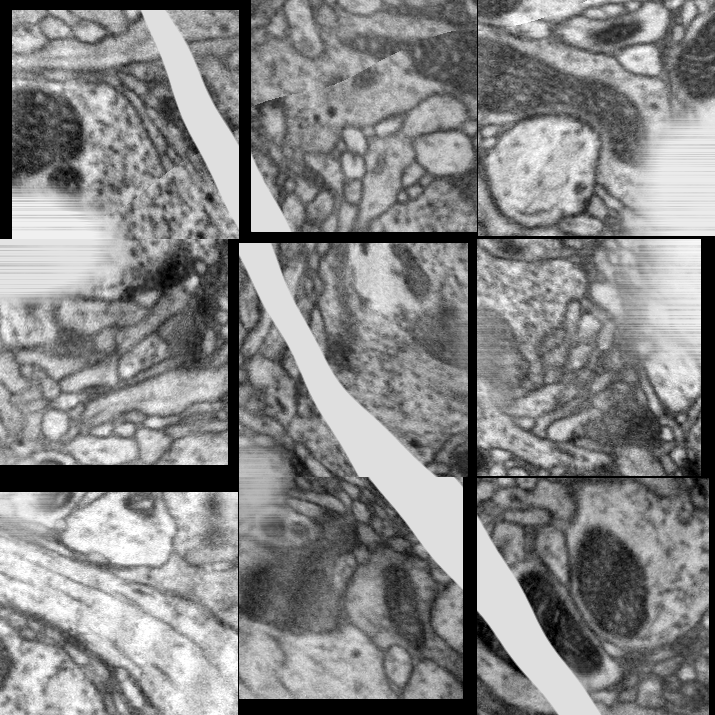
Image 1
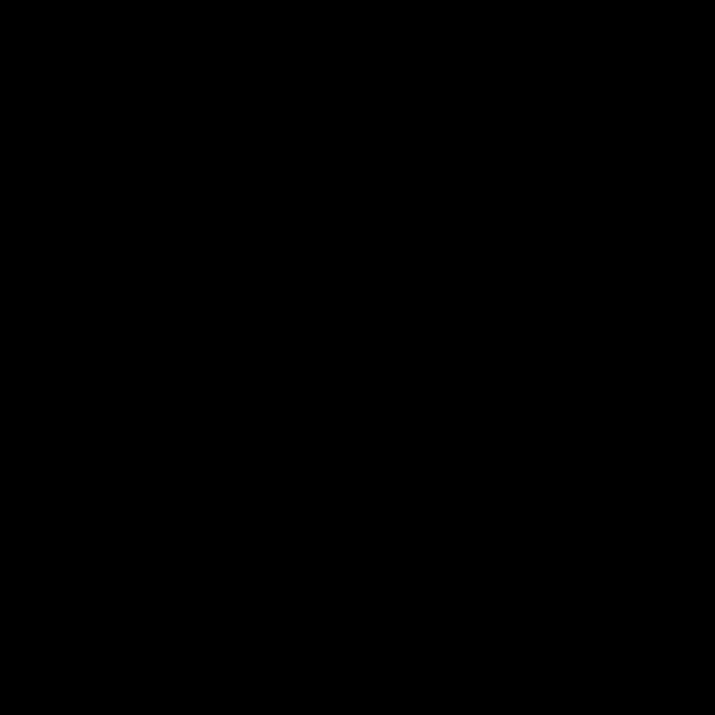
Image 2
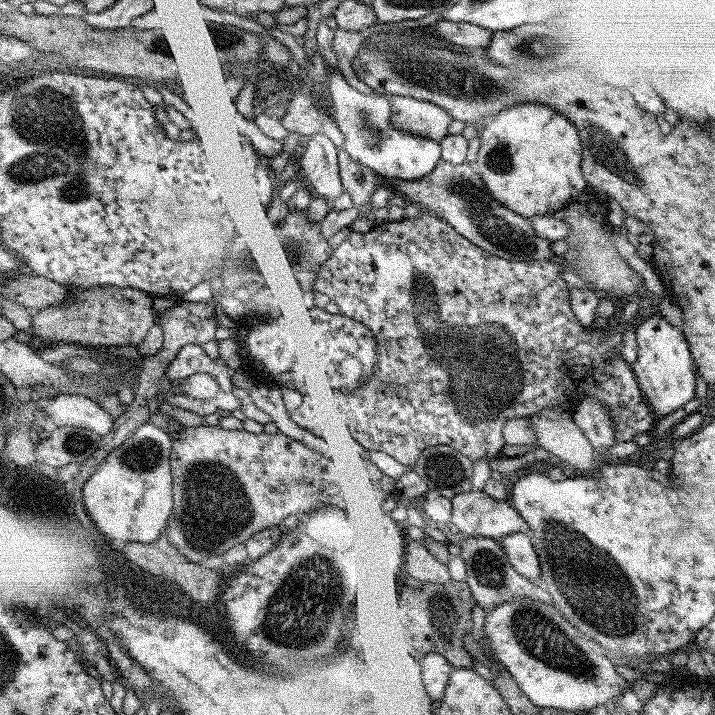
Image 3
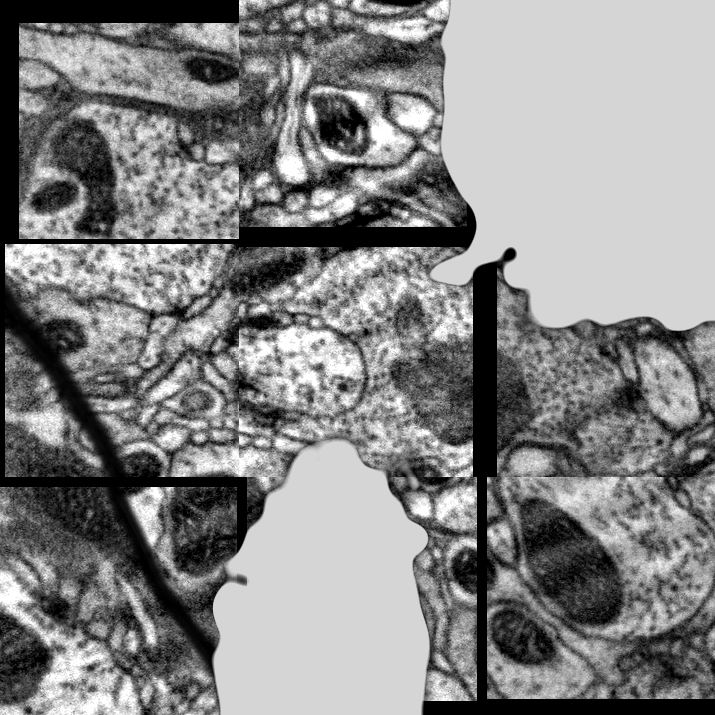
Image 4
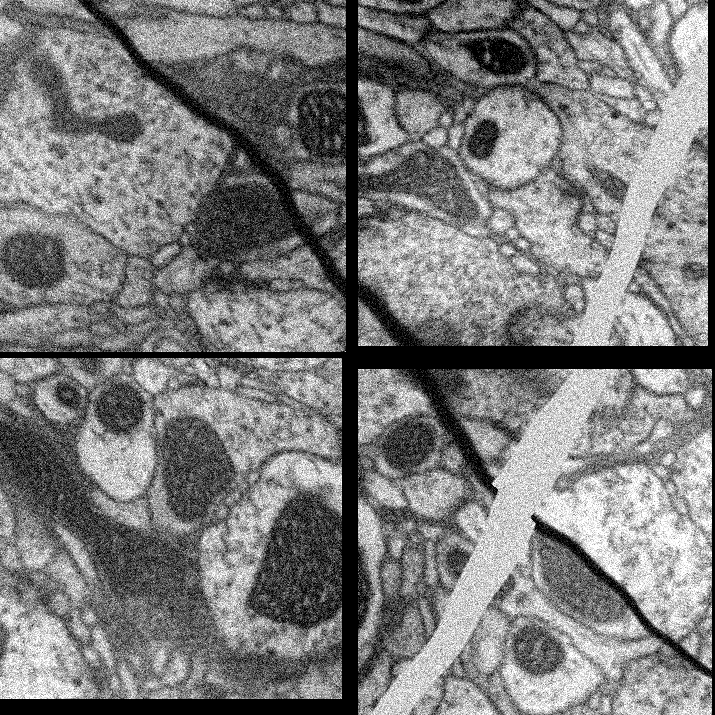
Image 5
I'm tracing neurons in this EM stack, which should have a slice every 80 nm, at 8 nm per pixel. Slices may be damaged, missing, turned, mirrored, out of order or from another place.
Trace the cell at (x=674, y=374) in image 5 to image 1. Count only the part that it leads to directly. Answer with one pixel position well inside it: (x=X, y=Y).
(x=673, y=372)

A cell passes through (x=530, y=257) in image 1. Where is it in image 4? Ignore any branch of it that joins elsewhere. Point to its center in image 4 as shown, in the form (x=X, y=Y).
(x=434, y=187)

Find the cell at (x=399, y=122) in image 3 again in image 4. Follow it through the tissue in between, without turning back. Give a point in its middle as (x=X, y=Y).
(x=415, y=114)

